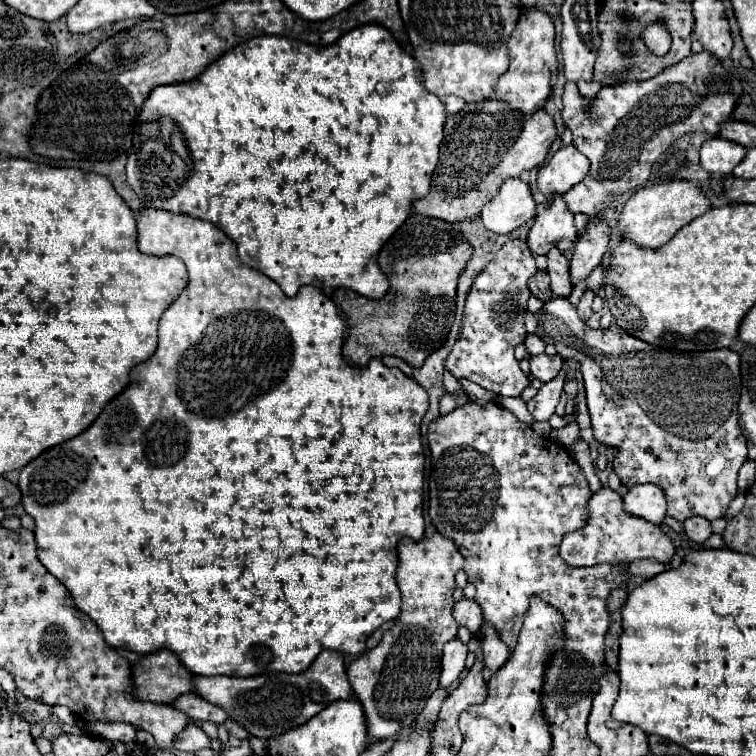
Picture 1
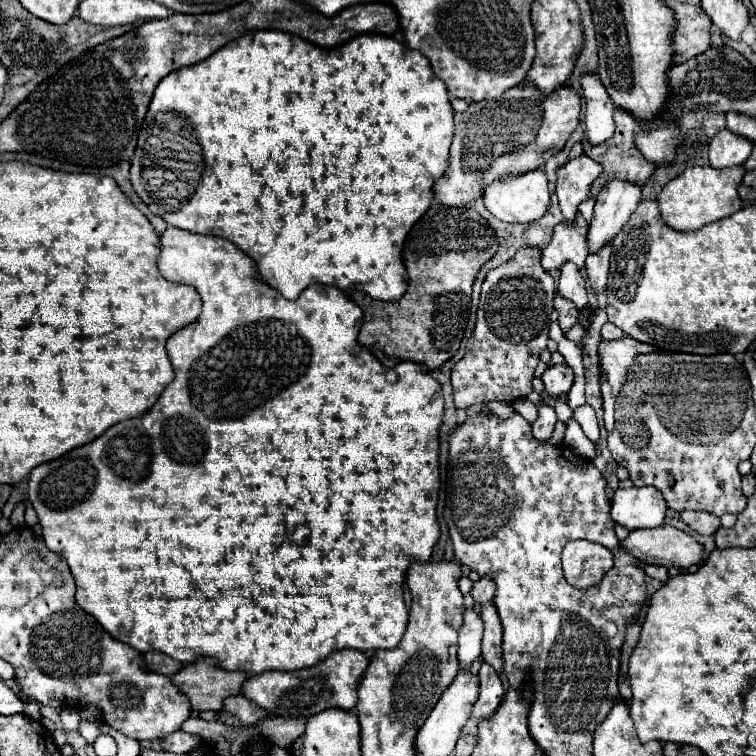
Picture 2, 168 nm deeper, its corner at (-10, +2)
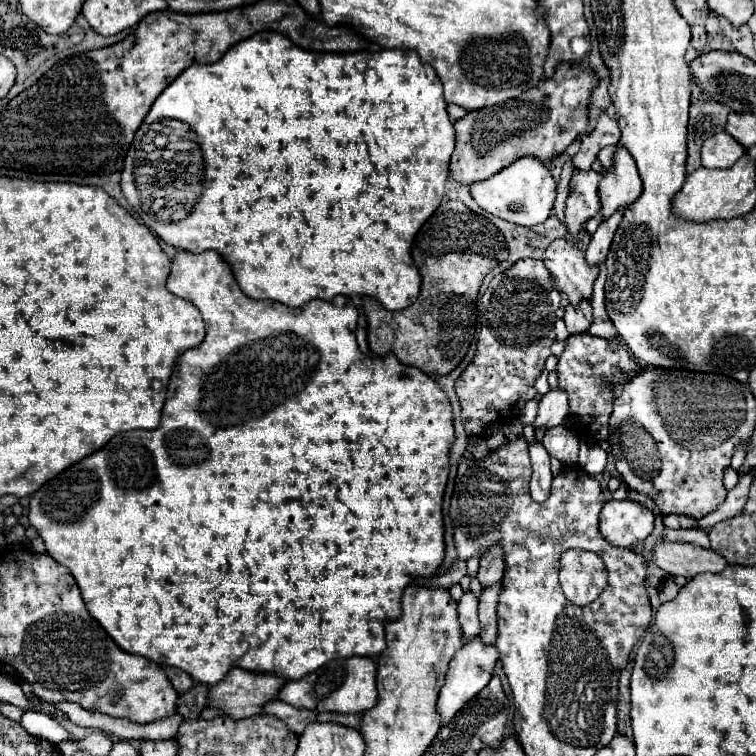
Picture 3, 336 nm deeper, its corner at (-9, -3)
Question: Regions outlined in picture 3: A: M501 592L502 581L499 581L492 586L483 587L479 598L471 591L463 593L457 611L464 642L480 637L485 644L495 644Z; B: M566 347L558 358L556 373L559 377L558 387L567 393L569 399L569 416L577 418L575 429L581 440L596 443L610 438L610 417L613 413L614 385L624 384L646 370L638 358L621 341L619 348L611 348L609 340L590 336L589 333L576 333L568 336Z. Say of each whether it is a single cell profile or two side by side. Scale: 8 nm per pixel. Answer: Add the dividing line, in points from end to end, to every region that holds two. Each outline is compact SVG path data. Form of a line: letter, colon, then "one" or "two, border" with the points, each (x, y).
A: two, border (478, 598), (477, 617), (480, 626), (478, 636)
B: one

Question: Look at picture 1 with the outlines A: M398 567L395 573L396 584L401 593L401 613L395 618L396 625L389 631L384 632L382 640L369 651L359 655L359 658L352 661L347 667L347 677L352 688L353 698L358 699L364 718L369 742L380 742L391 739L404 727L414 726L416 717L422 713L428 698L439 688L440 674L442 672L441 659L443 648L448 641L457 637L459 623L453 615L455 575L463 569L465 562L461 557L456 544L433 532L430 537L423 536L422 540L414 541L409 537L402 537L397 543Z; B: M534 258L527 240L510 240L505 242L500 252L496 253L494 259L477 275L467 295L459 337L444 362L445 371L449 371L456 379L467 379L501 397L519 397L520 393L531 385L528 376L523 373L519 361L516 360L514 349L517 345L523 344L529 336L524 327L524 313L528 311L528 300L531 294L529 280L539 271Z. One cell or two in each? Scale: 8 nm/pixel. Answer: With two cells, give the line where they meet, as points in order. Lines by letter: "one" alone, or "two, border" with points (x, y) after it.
A: one
B: one

